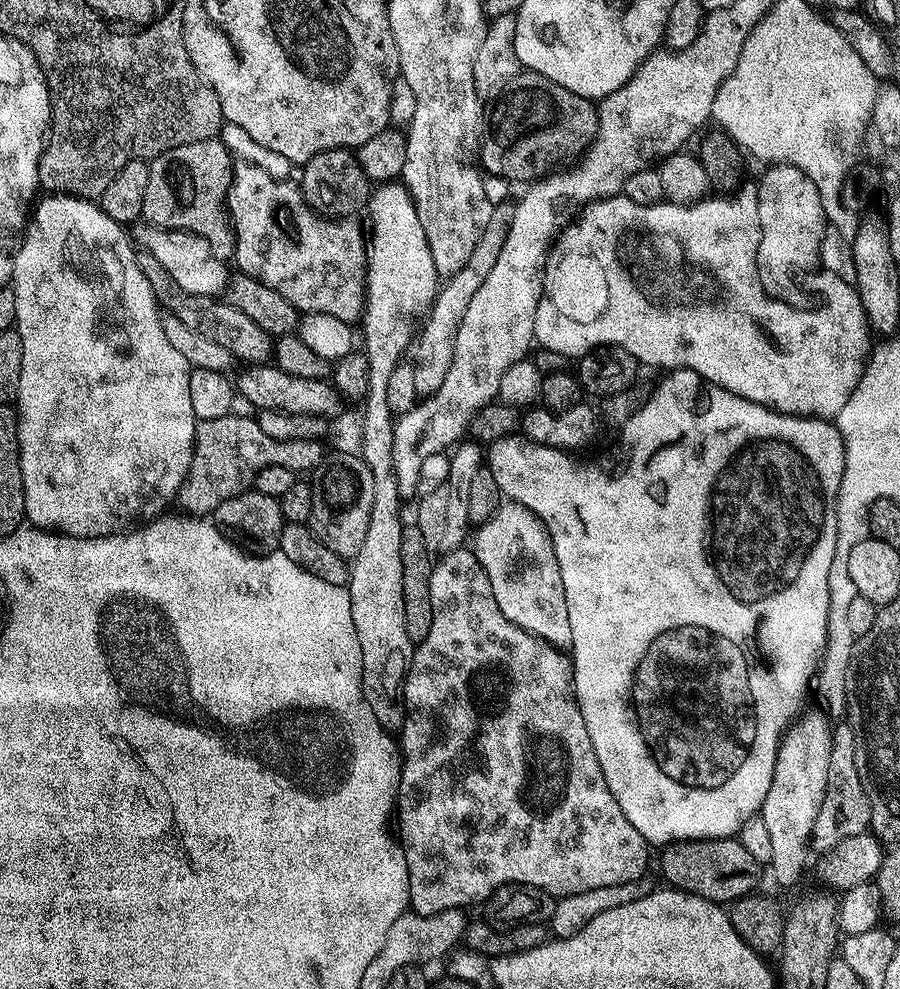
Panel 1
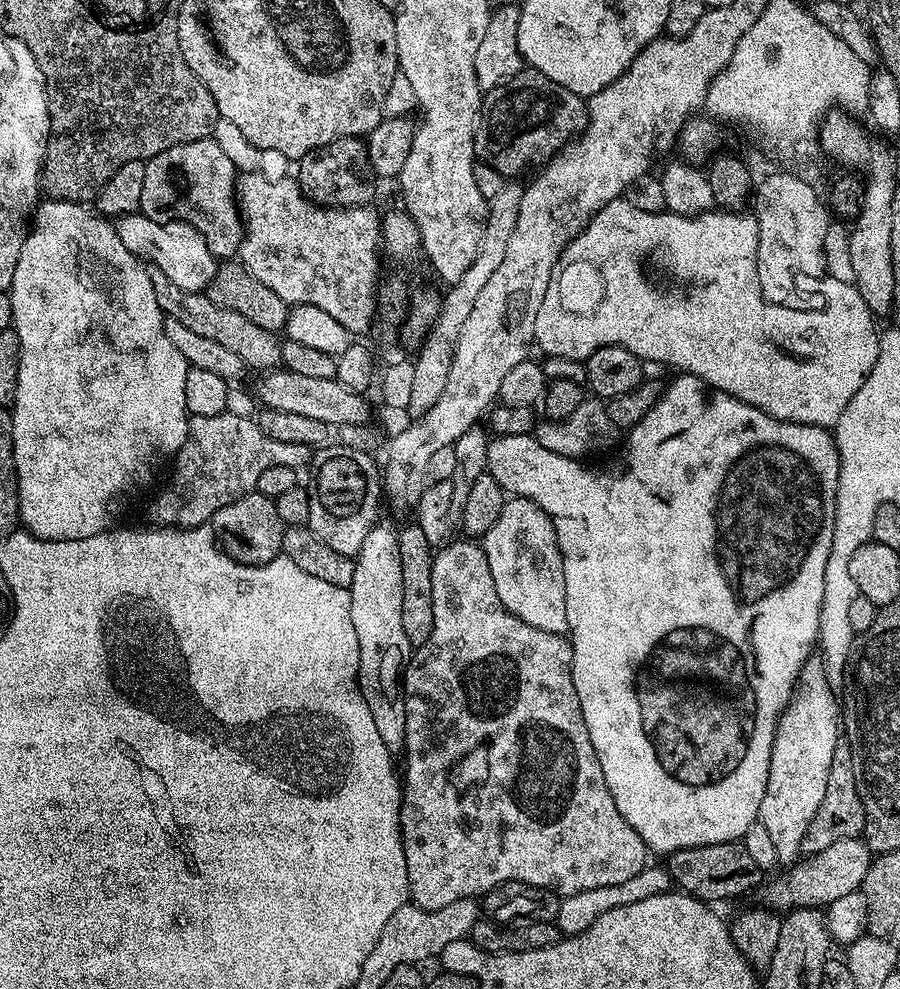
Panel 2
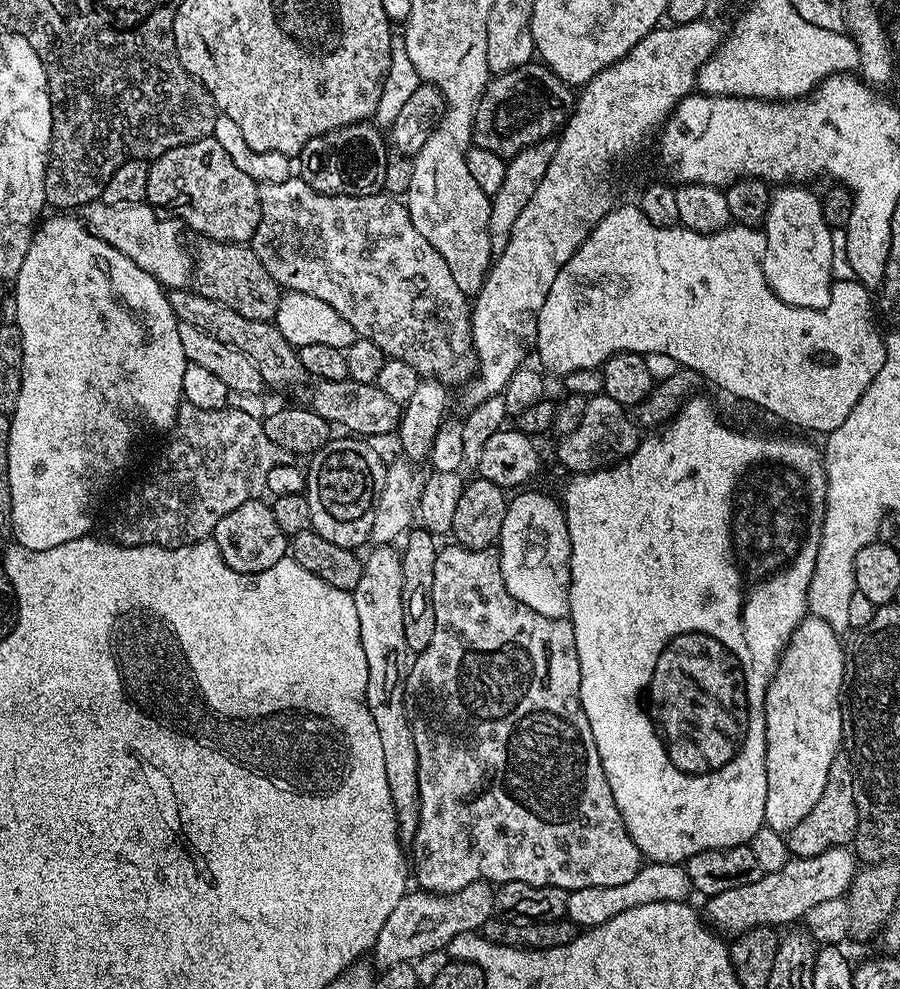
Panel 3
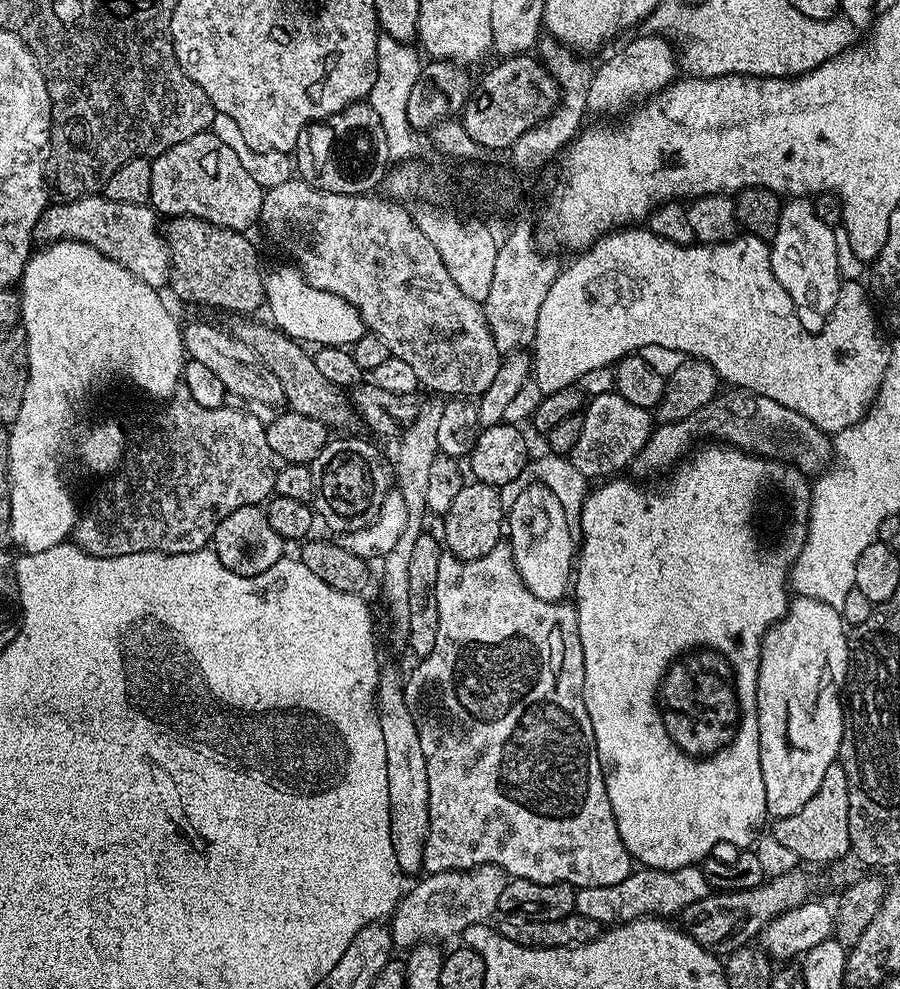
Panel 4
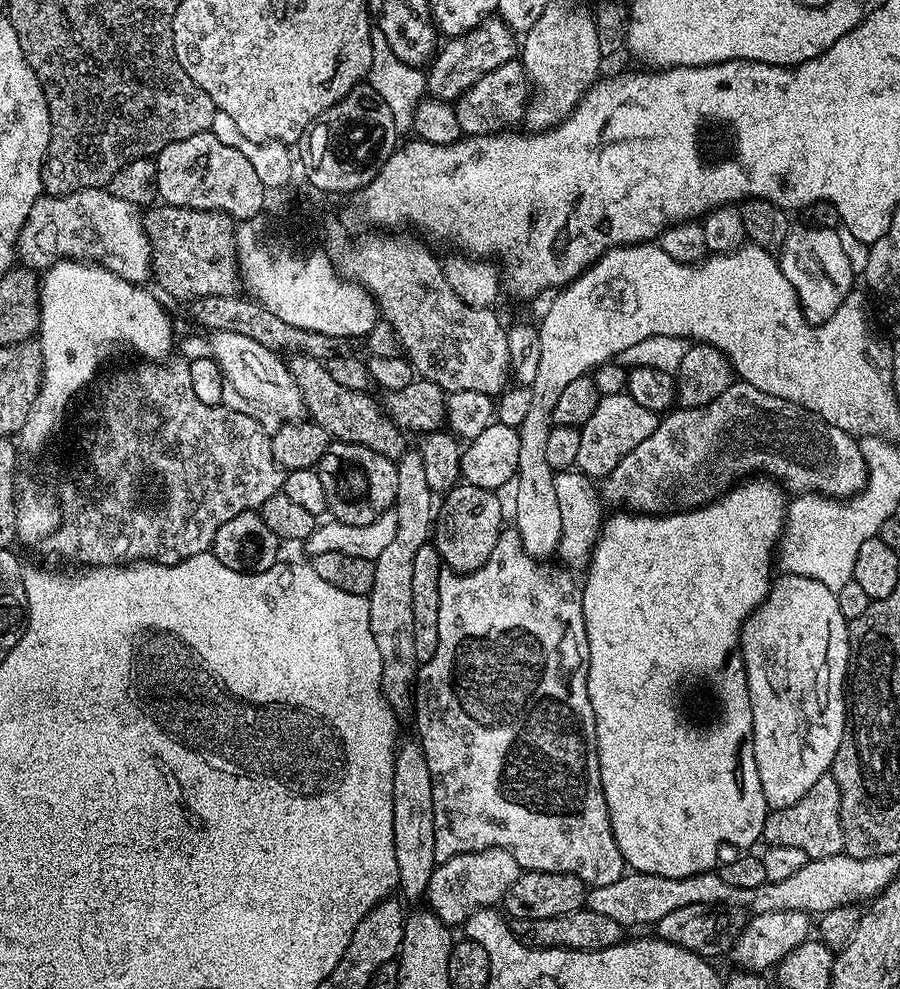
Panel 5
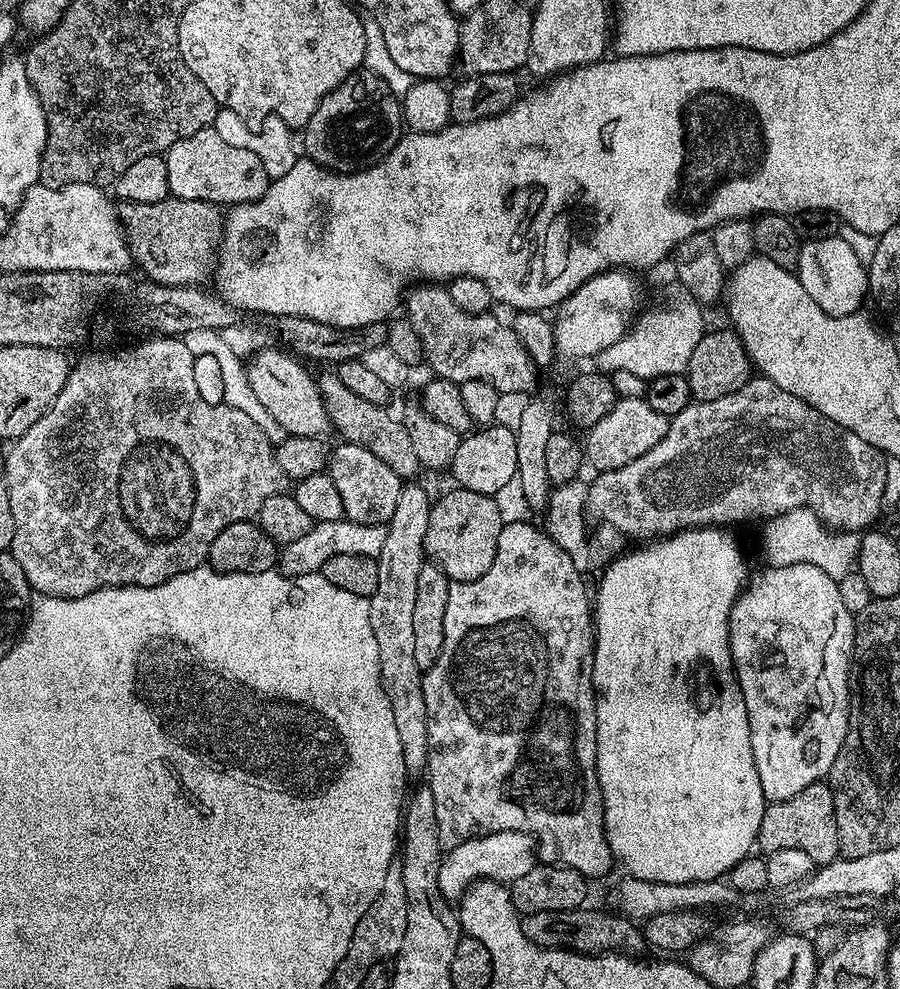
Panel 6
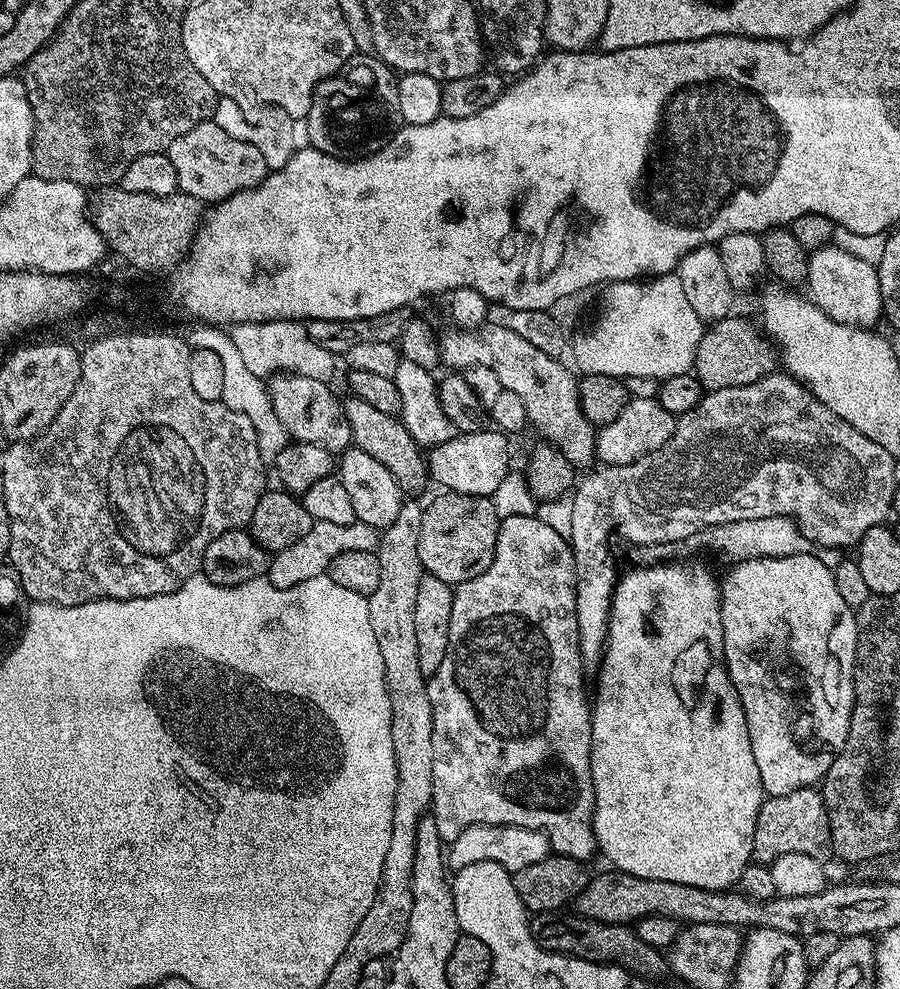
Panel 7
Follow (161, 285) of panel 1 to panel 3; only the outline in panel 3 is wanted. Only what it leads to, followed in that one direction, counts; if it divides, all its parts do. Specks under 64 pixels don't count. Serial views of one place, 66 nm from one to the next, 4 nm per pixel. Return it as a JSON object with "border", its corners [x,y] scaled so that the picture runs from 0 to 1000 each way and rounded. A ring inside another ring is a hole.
{"border":[[[208,290],[190,292],[187,295],[187,304],[199,327],[217,330],[224,334],[224,338],[242,342],[242,346],[251,346],[251,350],[263,352],[266,356],[273,358],[273,362],[278,362],[278,366],[287,370],[287,378],[291,378],[294,389],[320,392],[323,388],[333,388],[340,384],[330,353],[318,342],[313,342],[303,325],[269,322],[264,313],[256,313]]]}

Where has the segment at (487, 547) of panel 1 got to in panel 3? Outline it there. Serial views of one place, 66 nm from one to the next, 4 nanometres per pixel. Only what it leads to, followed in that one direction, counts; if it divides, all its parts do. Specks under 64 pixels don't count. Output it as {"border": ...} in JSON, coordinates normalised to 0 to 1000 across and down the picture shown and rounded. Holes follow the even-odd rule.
{"border":[[[578,495],[564,507],[562,524],[553,547],[558,588],[576,609],[607,625],[624,627],[631,623],[633,601],[633,540],[621,505],[612,506],[604,497]]]}

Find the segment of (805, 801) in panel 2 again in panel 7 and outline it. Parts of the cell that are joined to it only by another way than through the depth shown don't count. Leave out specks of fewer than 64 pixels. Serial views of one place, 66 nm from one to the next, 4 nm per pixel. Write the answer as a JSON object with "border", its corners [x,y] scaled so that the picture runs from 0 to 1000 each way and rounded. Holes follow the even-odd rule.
{"border":[[[901,557],[878,560],[869,564],[833,564],[819,566],[813,574],[800,586],[800,620],[802,621],[802,649],[804,650],[804,668],[809,674],[809,685],[820,698],[820,706],[824,710],[824,718],[829,722],[829,734],[833,742],[833,754],[838,758],[838,770],[842,770],[842,783],[847,787],[847,795],[853,805],[878,803],[878,799],[891,799],[910,794],[927,770],[929,761],[942,745],[947,707],[949,706],[949,690],[947,675],[951,671],[951,621],[940,609],[936,609],[936,601],[931,601],[929,580],[923,573],[919,574]]]}

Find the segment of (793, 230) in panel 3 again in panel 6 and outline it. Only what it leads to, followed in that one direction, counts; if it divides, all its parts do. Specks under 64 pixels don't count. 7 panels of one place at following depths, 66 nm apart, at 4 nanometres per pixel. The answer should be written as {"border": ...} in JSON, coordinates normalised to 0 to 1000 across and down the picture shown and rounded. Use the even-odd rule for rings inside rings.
{"border":[[[931,237],[892,244],[882,274],[891,285],[891,293],[896,293],[896,297],[904,301],[908,309],[923,320],[944,320],[954,316],[956,306],[959,305],[960,299],[962,303],[966,298],[961,264],[956,263],[953,257],[949,257],[949,253],[944,253],[944,248],[936,245]]]}

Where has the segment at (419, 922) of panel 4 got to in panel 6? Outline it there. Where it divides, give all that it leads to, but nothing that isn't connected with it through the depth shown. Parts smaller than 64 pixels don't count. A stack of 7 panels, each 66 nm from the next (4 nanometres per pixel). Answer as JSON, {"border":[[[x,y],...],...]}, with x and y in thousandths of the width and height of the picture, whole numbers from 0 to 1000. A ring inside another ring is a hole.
{"border":[[[550,841],[539,845],[528,845],[509,855],[497,858],[490,869],[484,887],[492,909],[507,912],[531,890],[551,890],[564,896],[569,891],[580,888],[591,879],[593,873],[593,849],[583,841]]]}

